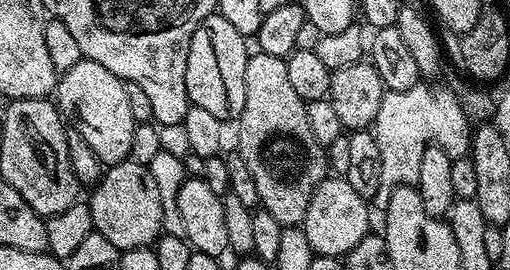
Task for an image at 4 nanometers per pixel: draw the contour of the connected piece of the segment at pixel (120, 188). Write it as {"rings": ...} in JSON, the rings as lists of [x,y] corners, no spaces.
{"rings":[[[129,158],[111,165],[91,192],[93,231],[104,236],[118,251],[138,252],[151,247],[160,238],[163,231],[162,196],[147,165]]]}

